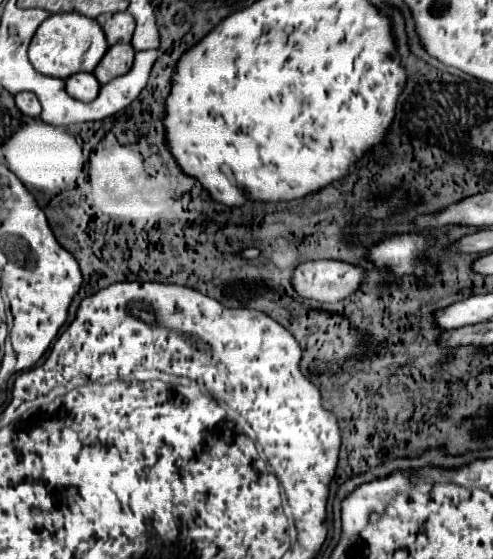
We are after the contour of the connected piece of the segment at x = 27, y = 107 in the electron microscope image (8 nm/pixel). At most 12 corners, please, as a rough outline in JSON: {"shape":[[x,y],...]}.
{"shape":[[18,92],[16,106],[22,114],[38,118],[42,110],[36,94]]}

